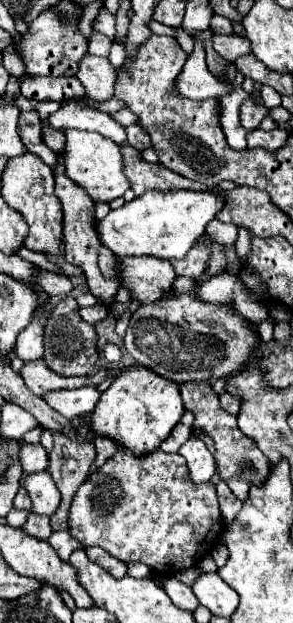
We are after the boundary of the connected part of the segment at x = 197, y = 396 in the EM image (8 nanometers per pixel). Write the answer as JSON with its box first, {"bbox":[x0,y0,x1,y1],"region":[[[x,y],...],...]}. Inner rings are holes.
{"bbox":[180,381,270,501],"region":[[[209,381],[202,382],[186,382],[180,385],[180,395],[184,401],[184,407],[188,411],[194,413],[194,421],[192,421],[192,439],[200,439],[198,431],[206,431],[206,435],[214,441],[216,453],[216,471],[220,475],[220,479],[230,487],[230,491],[240,499],[246,501],[250,487],[252,485],[264,485],[268,473],[270,473],[270,463],[266,459],[266,455],[262,455],[262,451],[256,447],[256,443],[246,437],[236,423],[236,417],[226,413],[220,405],[218,393],[212,390],[212,385]]]}

